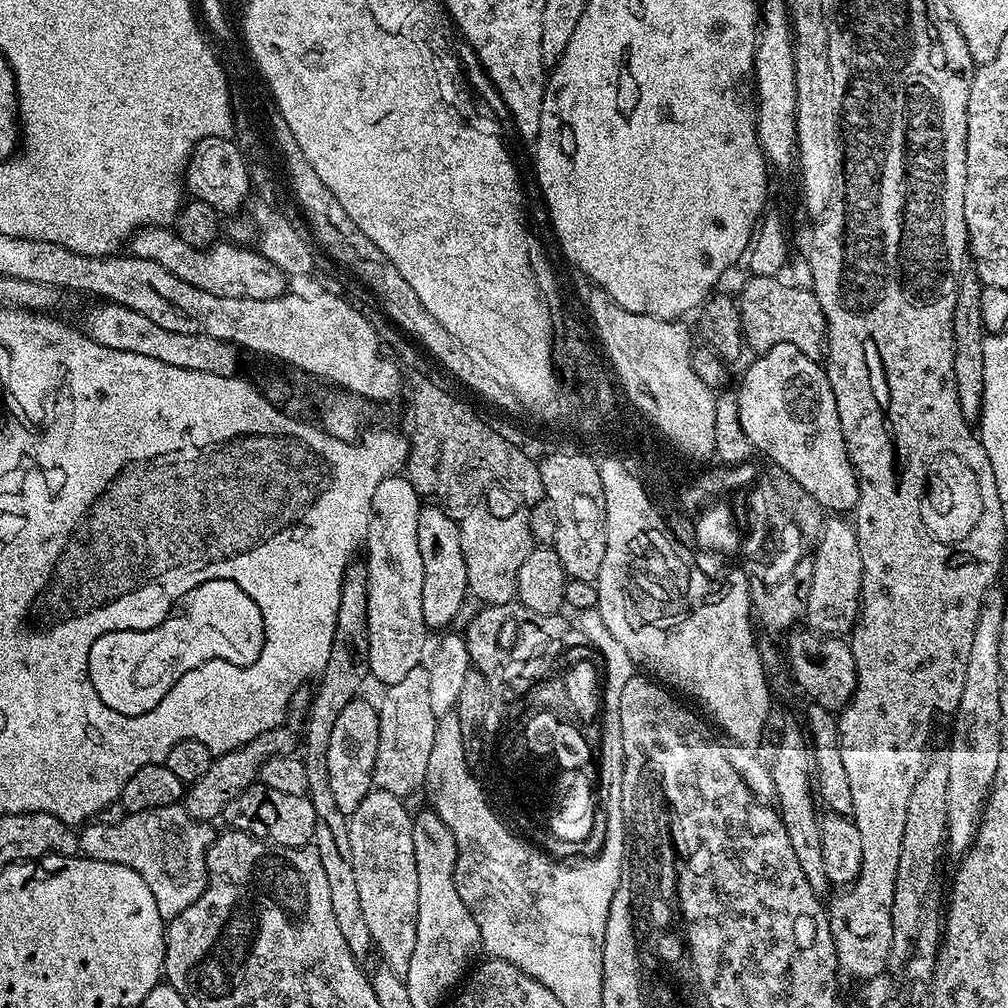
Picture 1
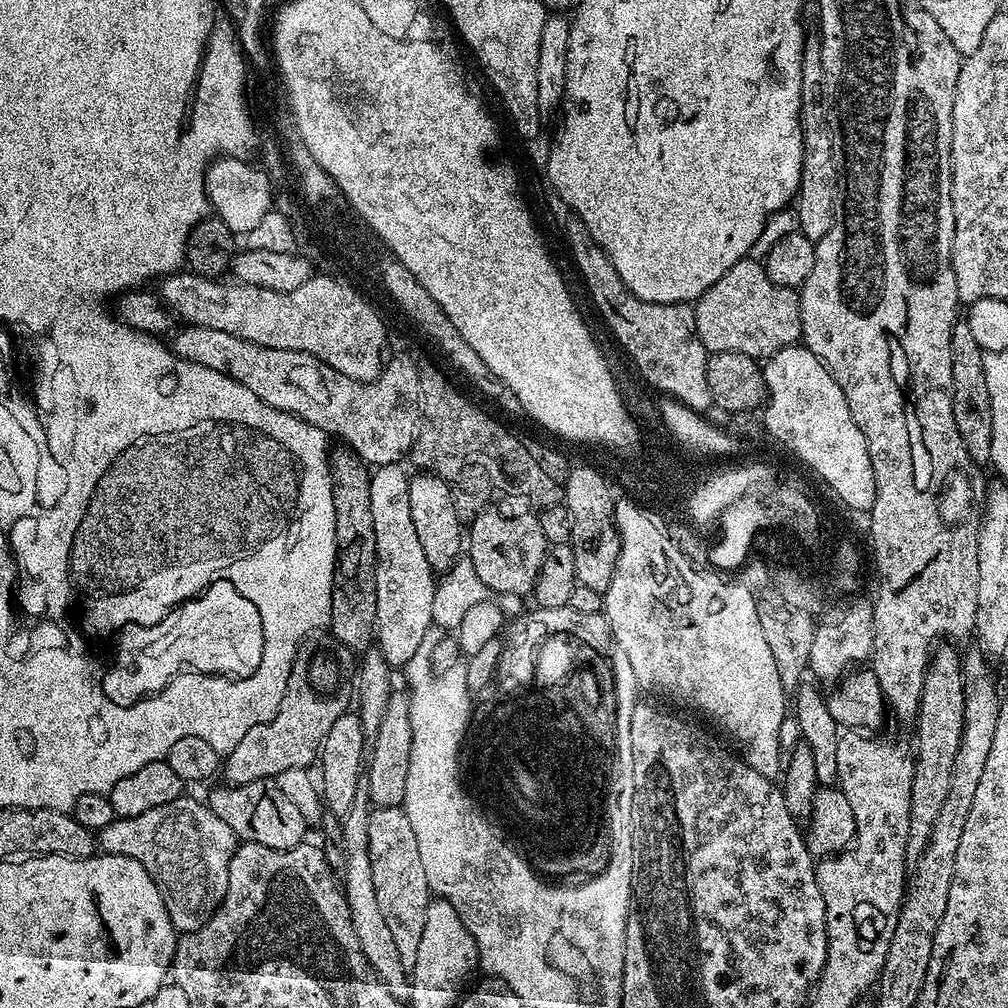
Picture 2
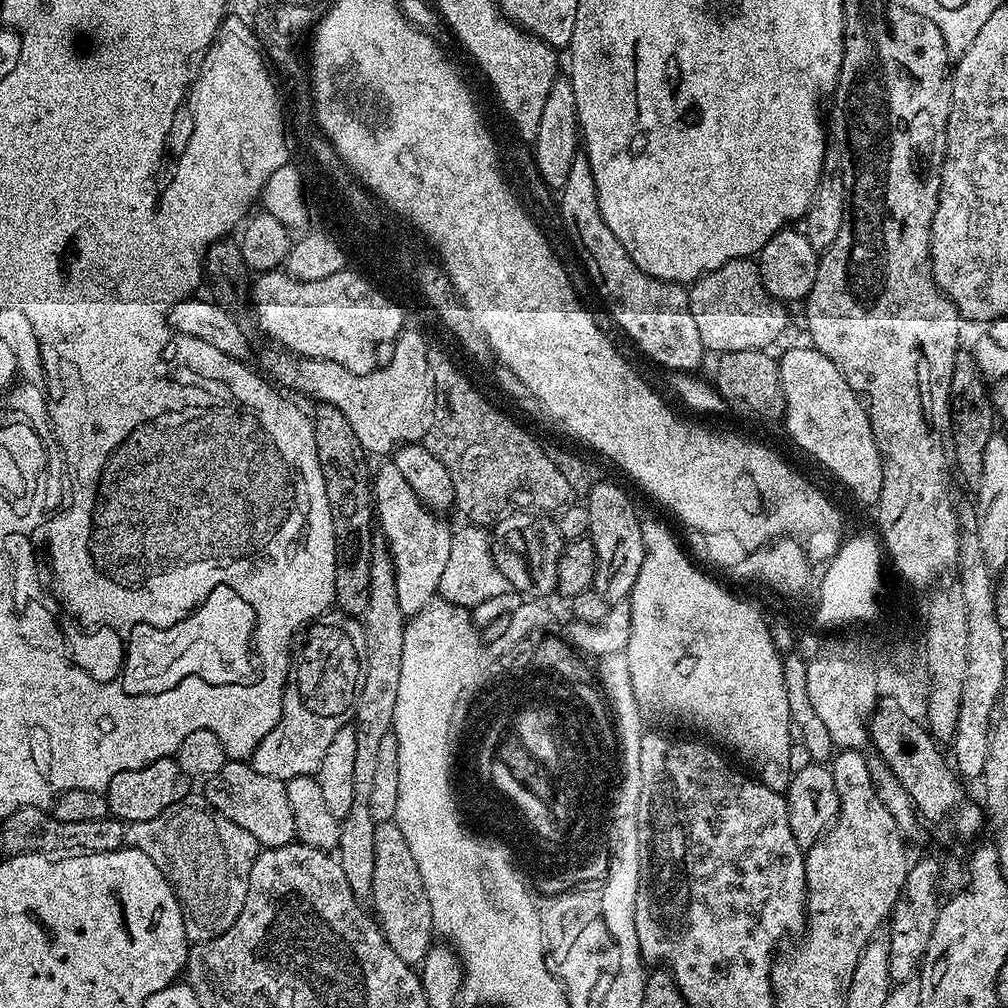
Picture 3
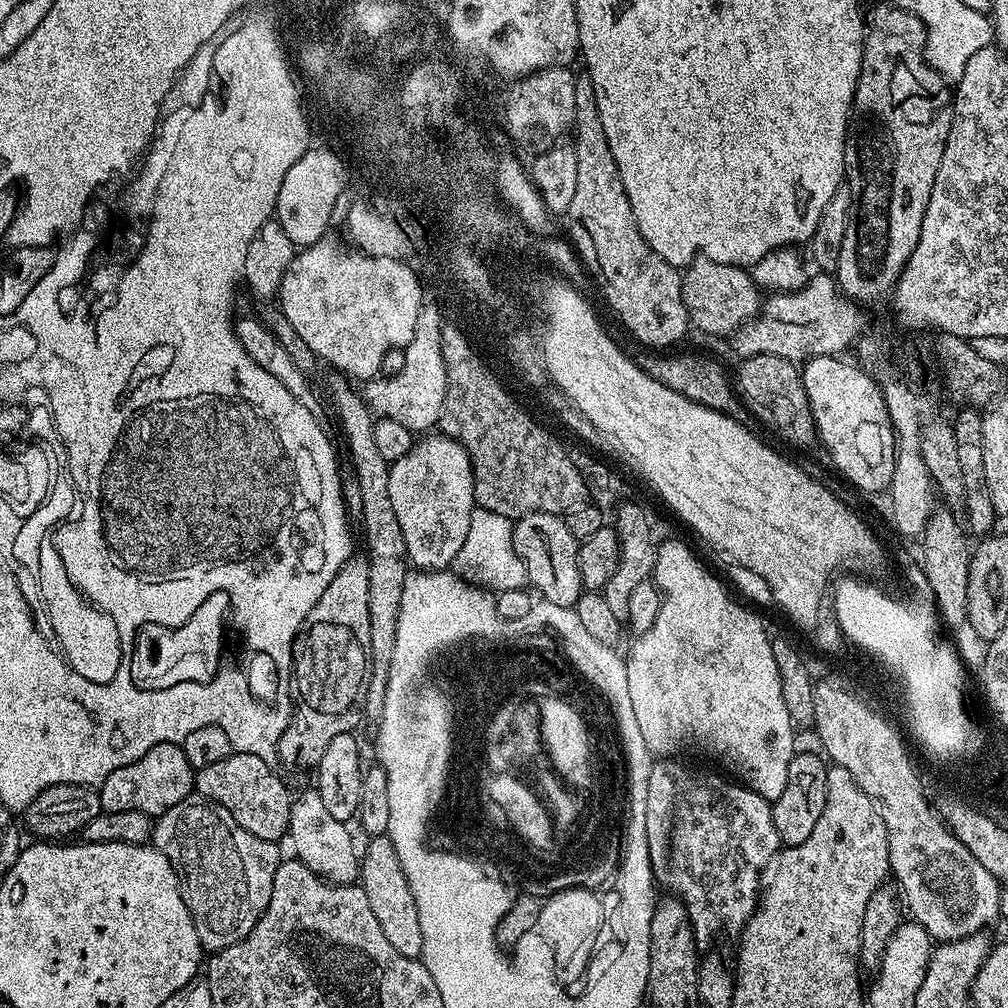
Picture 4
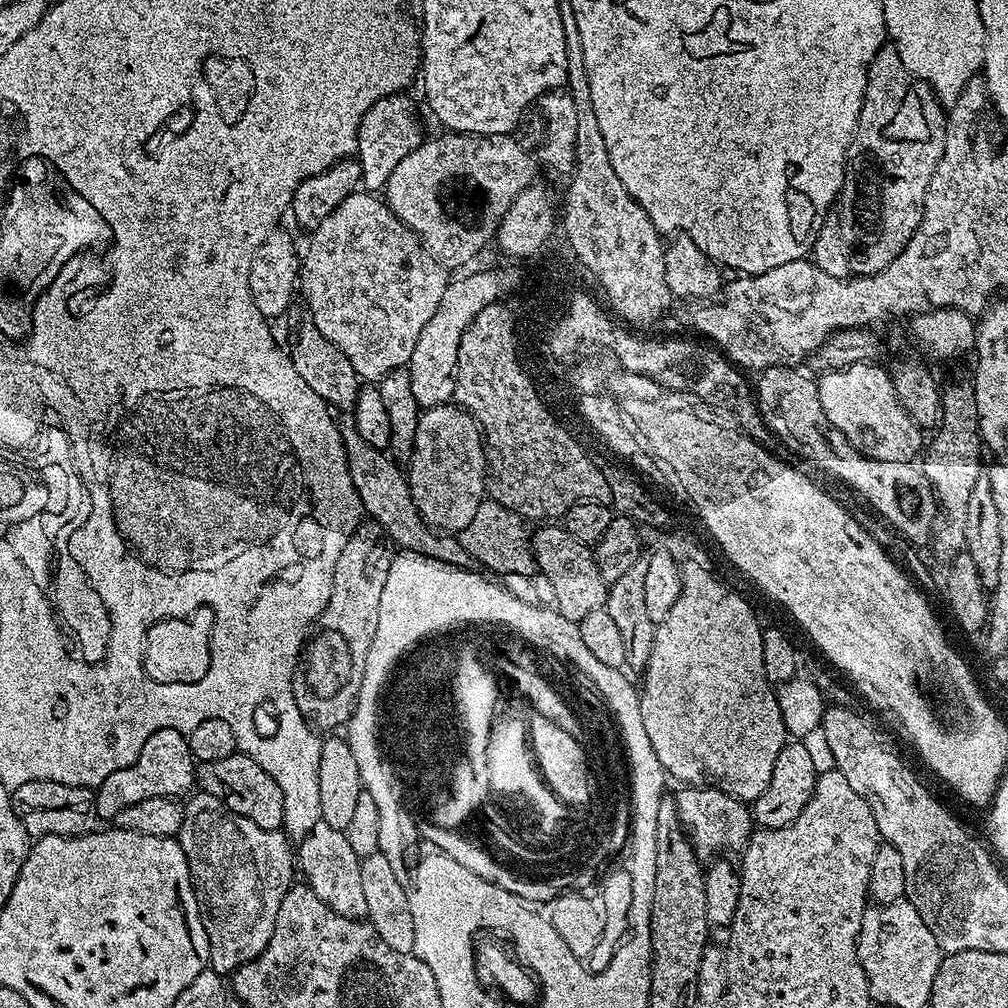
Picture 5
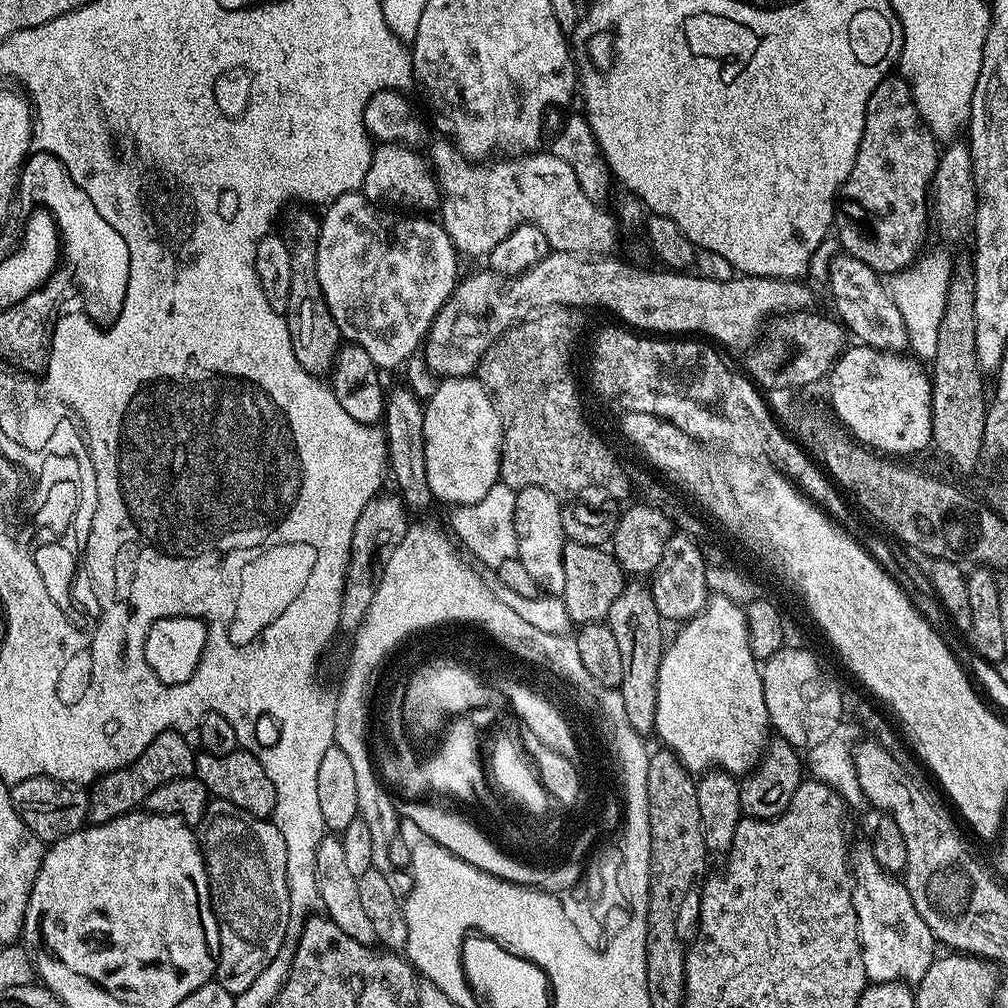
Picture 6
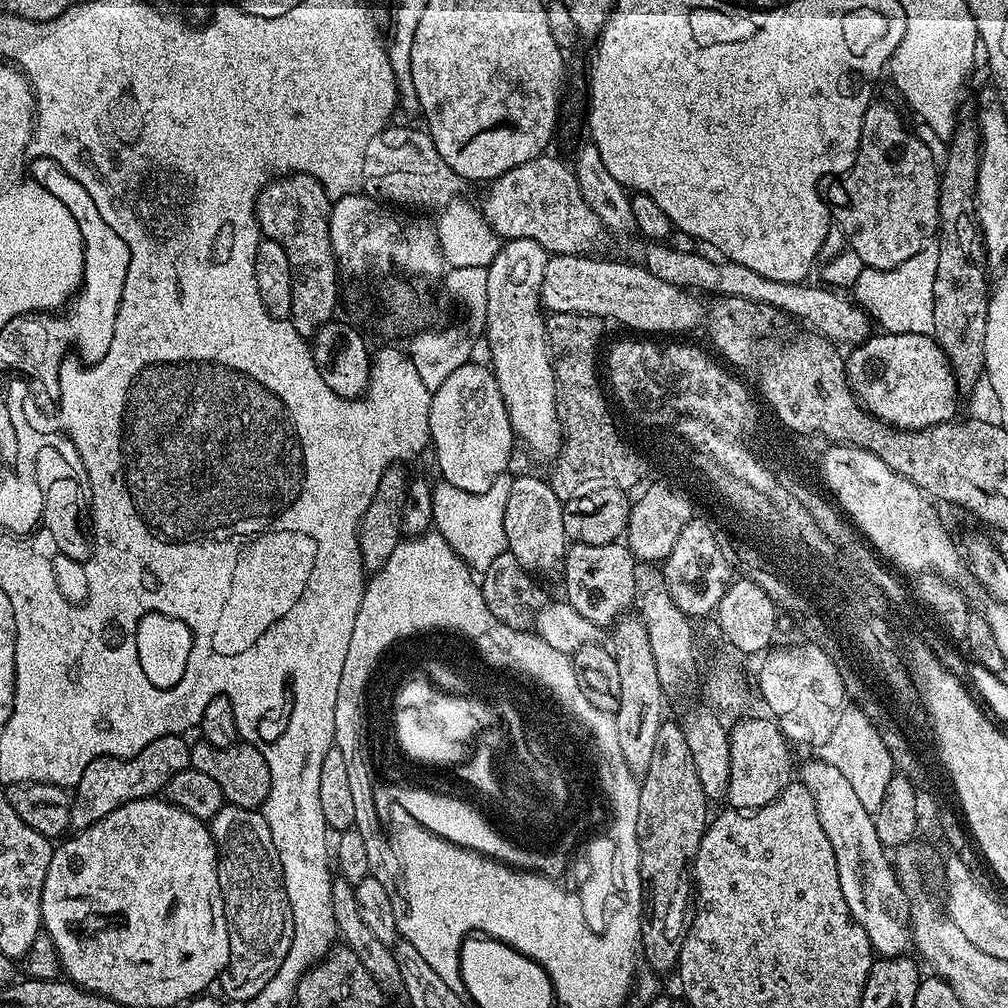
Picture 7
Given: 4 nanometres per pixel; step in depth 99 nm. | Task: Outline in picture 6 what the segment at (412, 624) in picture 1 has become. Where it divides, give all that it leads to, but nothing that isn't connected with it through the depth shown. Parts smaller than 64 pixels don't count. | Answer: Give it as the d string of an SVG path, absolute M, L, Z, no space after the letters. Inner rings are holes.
M475 375L450 376L437 384L424 404L426 482L430 482L433 501L467 506L497 487L505 421L492 393Z

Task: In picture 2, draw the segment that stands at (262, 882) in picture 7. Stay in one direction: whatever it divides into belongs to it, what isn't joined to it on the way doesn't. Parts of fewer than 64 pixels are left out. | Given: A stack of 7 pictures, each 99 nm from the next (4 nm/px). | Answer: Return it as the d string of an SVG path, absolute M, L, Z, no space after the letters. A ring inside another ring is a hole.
M181 794L174 802L166 802L166 806L158 806L154 810L146 810L146 814L138 814L134 818L117 818L110 826L98 833L98 848L101 853L110 856L134 858L154 878L158 890L162 894L162 902L166 906L166 914L170 914L170 922L177 933L183 934L198 930L216 912L216 908L224 901L228 889L228 871L230 858L238 847L238 837L210 810L203 799L195 800L189 794Z

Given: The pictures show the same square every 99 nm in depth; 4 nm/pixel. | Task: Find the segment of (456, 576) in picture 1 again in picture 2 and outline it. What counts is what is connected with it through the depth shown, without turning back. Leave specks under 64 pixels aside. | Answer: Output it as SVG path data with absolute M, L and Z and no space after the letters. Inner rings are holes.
M427 470L413 475L408 481L410 490L410 522L414 522L414 534L418 534L418 543L426 554L426 562L430 562L432 571L443 574L450 571L461 559L462 549L466 544L466 536L460 527L462 521L454 506L452 491L442 477Z

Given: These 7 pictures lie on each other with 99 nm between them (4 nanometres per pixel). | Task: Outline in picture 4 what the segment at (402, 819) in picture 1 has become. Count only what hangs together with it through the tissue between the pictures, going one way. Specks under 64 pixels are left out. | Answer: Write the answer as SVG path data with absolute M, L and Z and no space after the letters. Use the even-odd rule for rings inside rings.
M385 834L374 836L367 841L368 845L363 845L362 855L360 856L360 875L358 883L361 888L366 890L366 898L370 898L370 910L374 910L374 918L378 918L378 926L382 926L382 934L386 934L390 946L398 950L398 954L406 954L406 958L422 957L422 922L418 922L418 906L414 902L414 894L410 890L410 882L402 870L402 862L394 850L394 842Z

